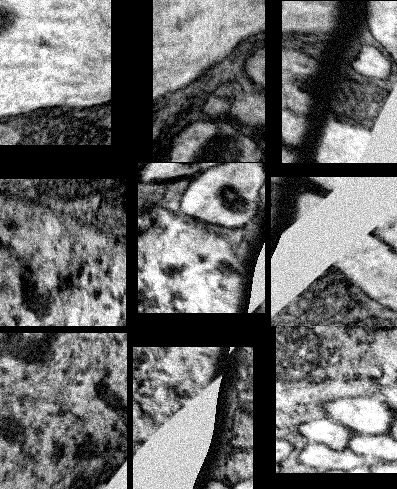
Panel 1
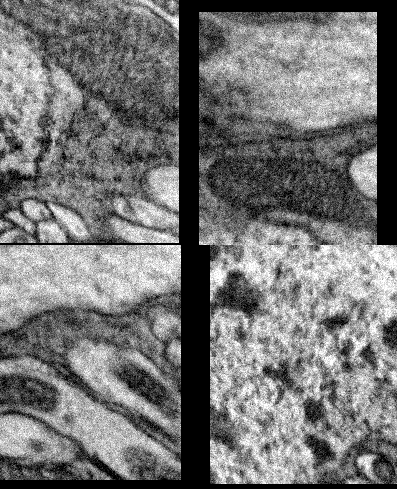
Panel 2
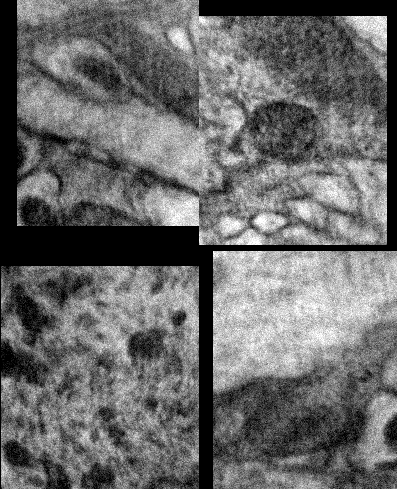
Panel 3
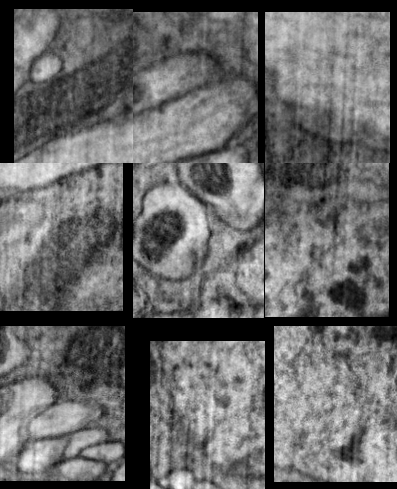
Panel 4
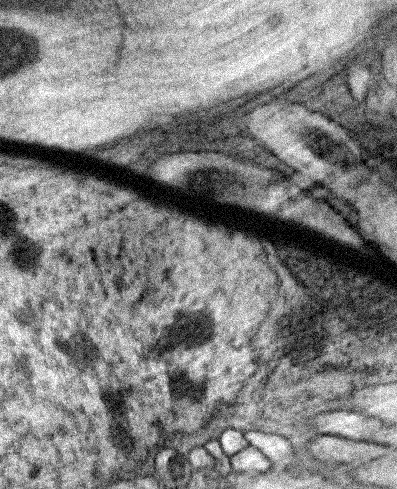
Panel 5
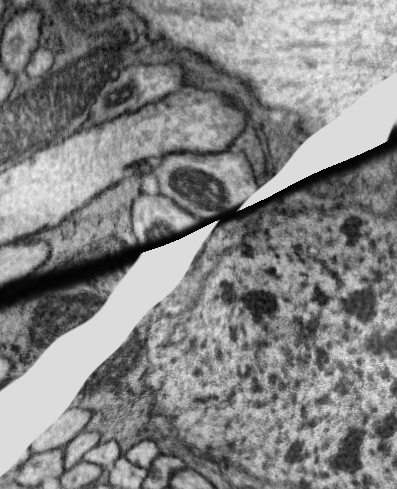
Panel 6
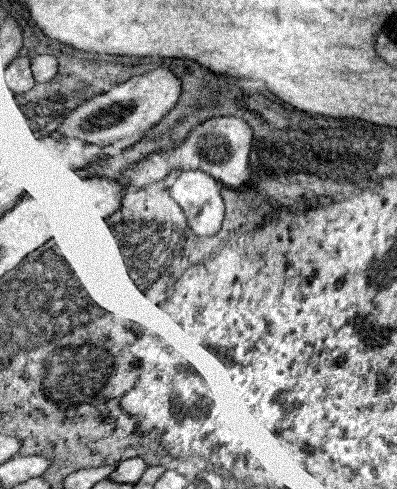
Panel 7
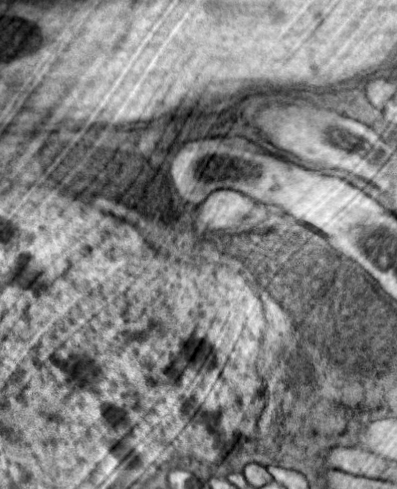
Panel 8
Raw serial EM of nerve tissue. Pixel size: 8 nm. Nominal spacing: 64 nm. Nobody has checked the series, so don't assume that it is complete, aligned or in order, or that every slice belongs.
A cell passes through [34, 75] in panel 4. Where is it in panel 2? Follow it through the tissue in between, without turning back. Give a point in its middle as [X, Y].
[166, 325]

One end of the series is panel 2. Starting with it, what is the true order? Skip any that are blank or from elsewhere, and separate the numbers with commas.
2, 8, 5, 7, 1, 3, 6, 4

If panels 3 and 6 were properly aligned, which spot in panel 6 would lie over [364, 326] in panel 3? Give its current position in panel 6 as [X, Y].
[234, 82]

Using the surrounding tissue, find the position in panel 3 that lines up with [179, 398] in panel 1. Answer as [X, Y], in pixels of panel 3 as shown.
[181, 416]

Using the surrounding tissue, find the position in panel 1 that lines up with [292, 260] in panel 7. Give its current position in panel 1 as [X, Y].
[109, 278]

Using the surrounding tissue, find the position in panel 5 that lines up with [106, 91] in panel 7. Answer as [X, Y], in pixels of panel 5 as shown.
[308, 109]

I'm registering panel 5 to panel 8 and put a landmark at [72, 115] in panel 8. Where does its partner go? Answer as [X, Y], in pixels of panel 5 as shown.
[58, 140]

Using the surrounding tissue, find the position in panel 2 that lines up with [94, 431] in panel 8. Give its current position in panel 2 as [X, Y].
[298, 430]

